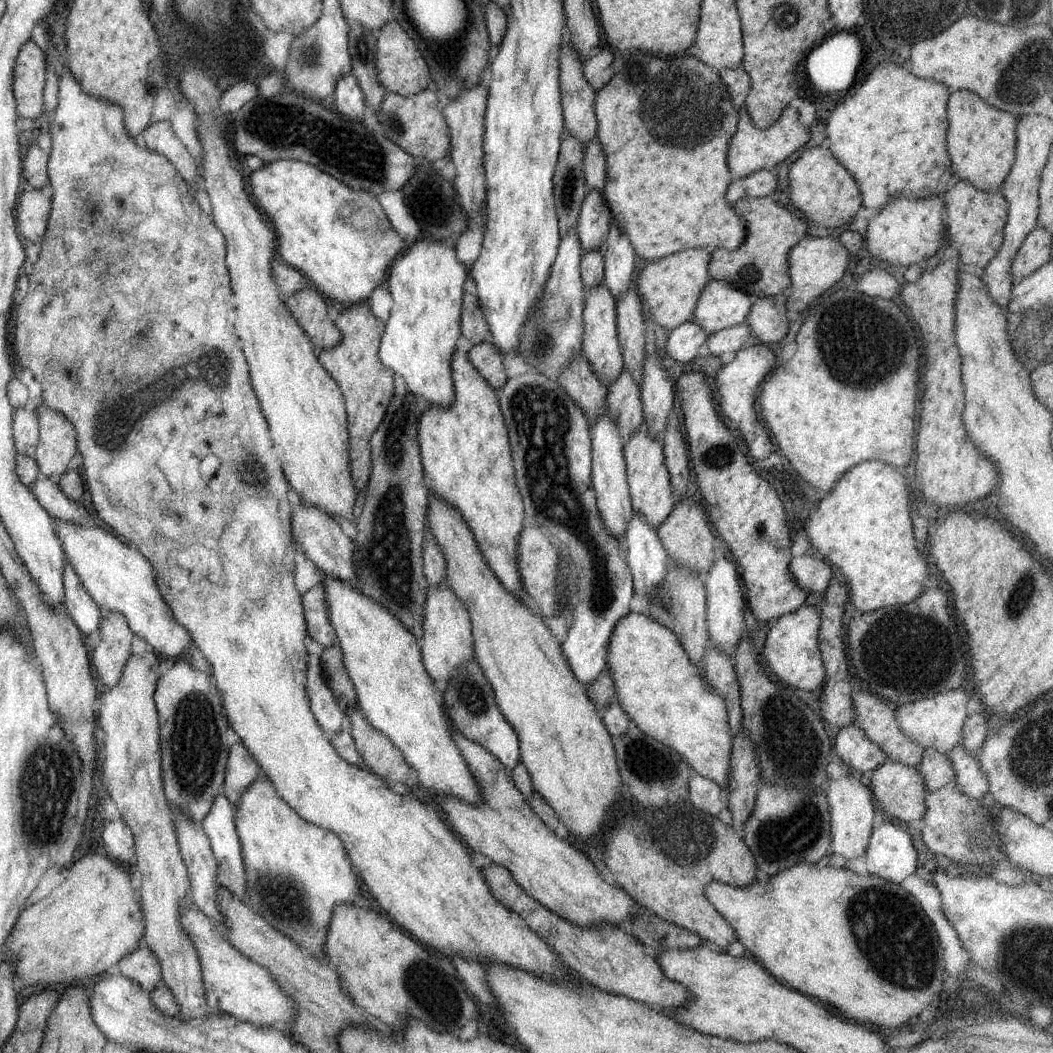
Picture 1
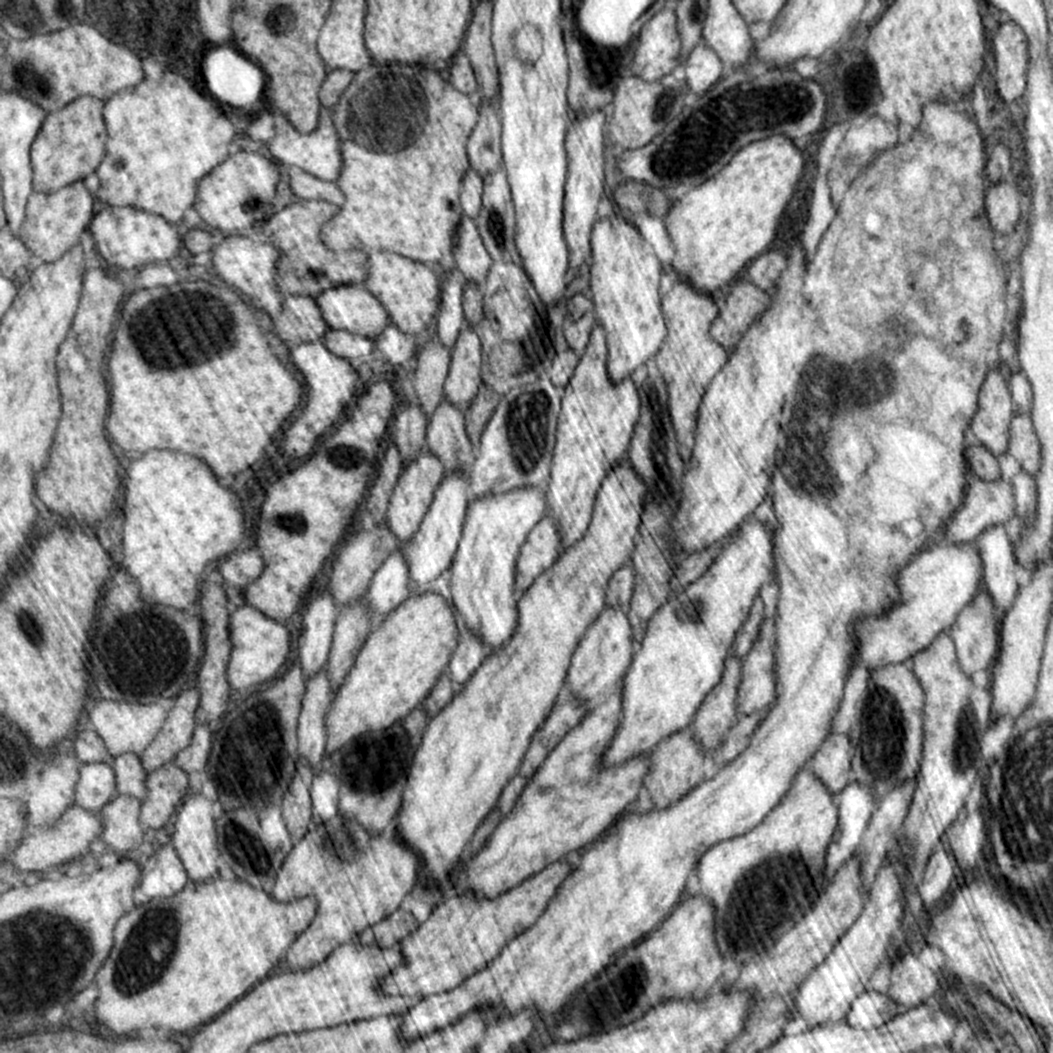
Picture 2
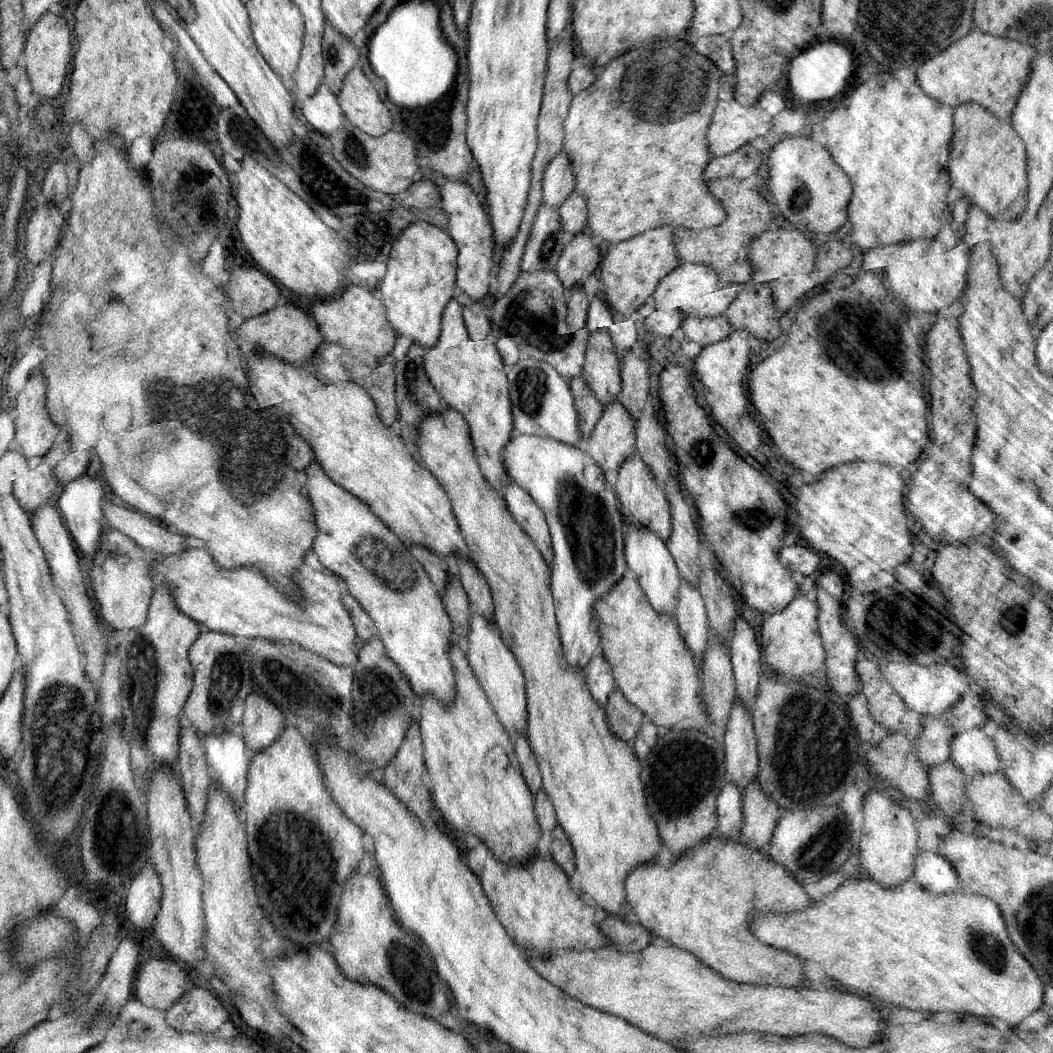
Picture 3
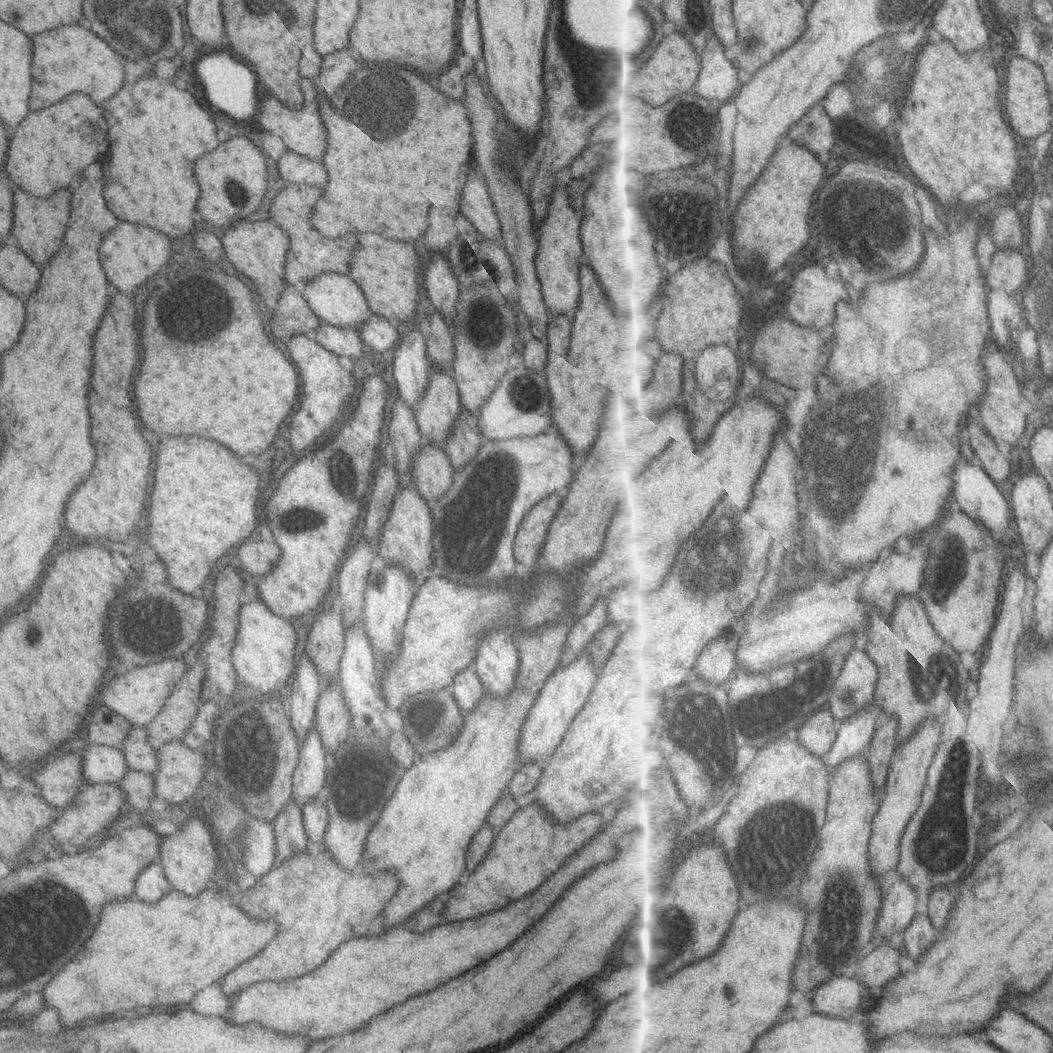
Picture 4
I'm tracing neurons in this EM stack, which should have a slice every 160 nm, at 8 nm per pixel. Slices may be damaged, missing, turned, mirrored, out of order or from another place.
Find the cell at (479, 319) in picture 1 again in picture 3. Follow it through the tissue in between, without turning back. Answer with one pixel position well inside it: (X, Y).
(478, 326)

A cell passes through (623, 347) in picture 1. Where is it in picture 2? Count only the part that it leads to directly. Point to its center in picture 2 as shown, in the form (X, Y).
(433, 361)

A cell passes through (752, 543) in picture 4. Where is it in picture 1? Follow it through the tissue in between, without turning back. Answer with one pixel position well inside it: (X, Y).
(385, 660)

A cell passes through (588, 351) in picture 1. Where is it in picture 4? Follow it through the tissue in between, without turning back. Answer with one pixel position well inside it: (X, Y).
(440, 406)

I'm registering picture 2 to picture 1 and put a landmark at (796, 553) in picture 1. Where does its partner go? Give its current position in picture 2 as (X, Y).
(248, 546)

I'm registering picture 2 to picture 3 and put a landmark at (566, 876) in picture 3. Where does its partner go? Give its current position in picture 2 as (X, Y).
(468, 874)

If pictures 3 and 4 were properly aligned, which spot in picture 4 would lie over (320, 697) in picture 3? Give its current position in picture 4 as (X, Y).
(756, 722)

